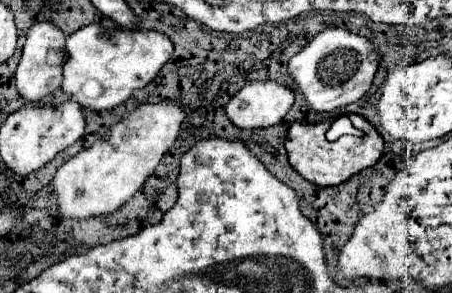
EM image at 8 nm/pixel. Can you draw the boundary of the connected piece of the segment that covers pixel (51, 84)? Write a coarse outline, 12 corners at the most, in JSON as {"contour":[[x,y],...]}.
{"contour":[[48,21],[28,29],[16,67],[16,87],[38,103],[62,85],[62,67],[48,65],[50,49],[66,35]]}

